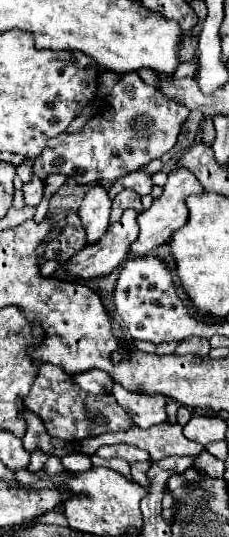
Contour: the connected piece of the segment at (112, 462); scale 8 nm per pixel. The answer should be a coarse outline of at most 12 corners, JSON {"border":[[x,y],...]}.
{"border":[[89,455],[94,466],[113,469],[133,480],[130,464],[124,459],[103,459]]}

